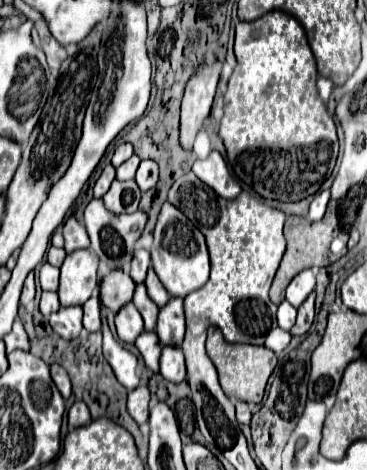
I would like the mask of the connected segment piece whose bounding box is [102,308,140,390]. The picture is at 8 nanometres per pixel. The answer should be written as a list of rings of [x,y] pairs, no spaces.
[[[102,308],[102,320],[104,320],[104,328],[102,328],[102,332],[104,332],[104,358],[106,358],[108,364],[112,366],[118,382],[120,382],[122,386],[126,386],[128,390],[134,390],[134,388],[138,386],[138,382],[140,382],[140,378],[138,378],[138,374],[136,374],[138,360],[136,360],[136,356],[134,356],[128,348],[124,348],[124,346],[112,336],[112,332],[108,330],[104,308]]]

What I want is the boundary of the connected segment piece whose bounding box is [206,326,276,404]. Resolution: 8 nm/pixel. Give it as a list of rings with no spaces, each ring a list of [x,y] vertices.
[[[216,326],[208,328],[208,340],[206,340],[206,350],[210,360],[214,362],[218,376],[220,376],[220,386],[226,392],[226,396],[234,396],[244,402],[254,402],[258,404],[264,396],[266,382],[276,366],[276,356],[272,350],[266,346],[250,346],[250,344],[230,344],[224,340],[222,332]]]

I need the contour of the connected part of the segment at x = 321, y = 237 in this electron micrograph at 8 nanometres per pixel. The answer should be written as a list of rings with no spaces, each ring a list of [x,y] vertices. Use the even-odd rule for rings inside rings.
[[[330,200],[328,204],[328,210],[324,214],[324,218],[320,222],[310,222],[302,216],[288,216],[286,220],[286,226],[284,226],[284,236],[286,236],[286,242],[288,242],[288,248],[286,248],[286,254],[280,262],[280,268],[276,272],[276,278],[272,282],[272,288],[270,288],[270,300],[274,304],[280,304],[284,300],[284,290],[286,286],[290,284],[290,280],[306,270],[306,268],[324,268],[324,266],[330,266],[332,262],[336,262],[340,256],[346,254],[346,242],[348,242],[348,234],[344,234],[340,230],[340,222],[338,222],[338,210],[336,210],[336,202]],[[334,240],[340,240],[340,252],[334,254],[332,250],[332,244]]]

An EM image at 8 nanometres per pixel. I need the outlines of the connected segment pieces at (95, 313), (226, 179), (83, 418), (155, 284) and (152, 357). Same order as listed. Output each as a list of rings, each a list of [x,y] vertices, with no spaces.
[[[96,294],[84,304],[84,328],[86,332],[100,330],[100,300]]]
[[[216,150],[208,158],[196,160],[194,166],[192,166],[192,172],[204,184],[208,184],[210,188],[214,188],[214,192],[218,196],[222,196],[222,198],[232,200],[232,198],[236,198],[242,192],[242,188],[238,186],[238,182],[232,178],[232,174],[230,174],[230,170],[228,170],[222,154],[216,152]]]
[[[74,402],[70,412],[68,412],[68,428],[78,428],[78,426],[84,426],[90,422],[90,412],[88,412],[88,406],[84,402]]]
[[[152,268],[148,270],[148,276],[146,276],[144,284],[146,284],[146,288],[148,288],[148,296],[150,296],[158,306],[164,306],[164,304],[170,300],[166,288],[160,284],[160,280],[158,280],[158,276],[156,276],[156,272],[154,272]]]
[[[142,332],[138,338],[136,338],[136,348],[140,350],[146,366],[152,370],[152,372],[158,372],[158,360],[160,360],[160,340],[154,332]]]

